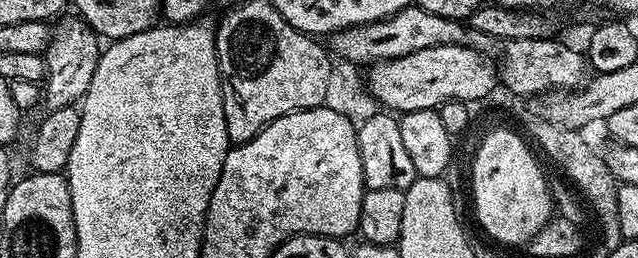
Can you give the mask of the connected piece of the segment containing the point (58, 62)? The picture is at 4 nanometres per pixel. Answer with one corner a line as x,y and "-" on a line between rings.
62,18
62,23
52,28
49,47
43,53
46,70
43,80
43,103
46,103
49,111
80,104
91,85
91,77
99,65
103,50
103,43
97,32
91,30
84,19
72,18

